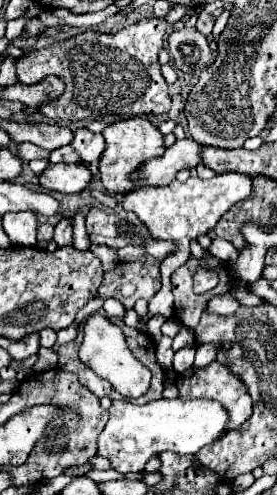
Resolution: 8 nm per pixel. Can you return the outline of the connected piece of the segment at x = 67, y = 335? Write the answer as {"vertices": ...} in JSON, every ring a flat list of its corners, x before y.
{"vertices":[[73,322,69,327,57,331,57,340,52,350,57,352,59,347,69,341,72,341,77,336,78,325]]}

